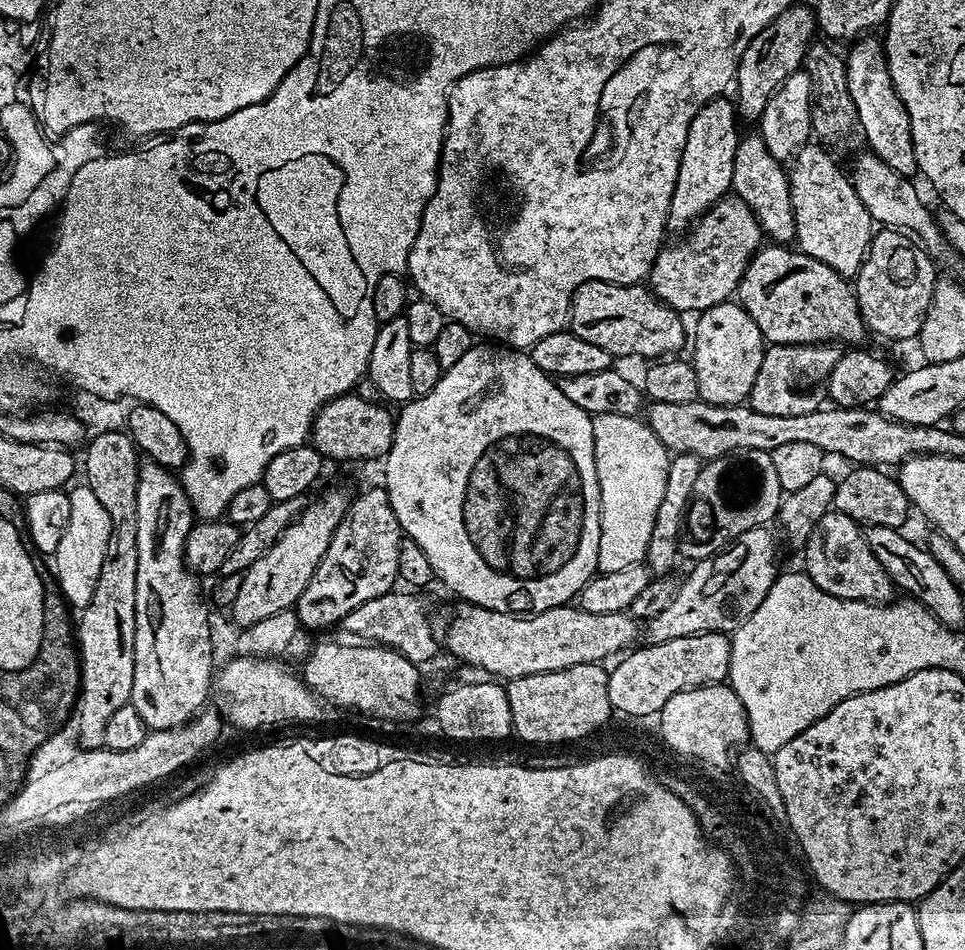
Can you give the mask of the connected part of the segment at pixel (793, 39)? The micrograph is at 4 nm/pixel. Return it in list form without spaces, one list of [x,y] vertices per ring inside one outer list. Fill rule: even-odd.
[[[800,2],[793,3],[778,18],[774,18],[772,24],[762,29],[760,33],[746,46],[746,50],[740,59],[740,65],[736,68],[735,99],[738,101],[738,112],[752,122],[759,121],[762,110],[766,110],[766,102],[774,90],[792,72],[801,71],[805,63],[808,49],[817,35],[816,13],[811,7],[803,8]]]

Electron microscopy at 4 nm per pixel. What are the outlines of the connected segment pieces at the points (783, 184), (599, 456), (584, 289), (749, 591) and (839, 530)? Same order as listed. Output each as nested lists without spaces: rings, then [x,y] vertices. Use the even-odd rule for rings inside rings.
[[[759,131],[741,135],[740,145],[734,154],[734,178],[731,191],[758,218],[760,229],[776,244],[790,244],[795,241],[796,223],[794,222],[794,210],[790,198],[790,186],[788,185],[788,172],[785,165],[770,150],[766,150],[766,142],[760,137]]]
[[[602,414],[593,419],[594,426],[594,462],[598,474],[598,486],[600,487],[600,541],[598,542],[598,569],[601,573],[610,570],[622,570],[625,566],[634,566],[641,563],[648,555],[650,546],[650,534],[654,530],[654,518],[658,514],[658,506],[662,503],[662,490],[666,490],[666,474],[668,473],[669,451],[658,440],[652,429],[643,419],[634,416],[619,416],[618,414]]]
[[[601,280],[582,282],[578,290],[572,295],[572,305],[568,311],[567,327],[578,338],[594,346],[602,346],[614,358],[620,356],[652,356],[648,358],[668,358],[684,344],[684,324],[681,313],[673,310],[669,304],[664,304],[653,293],[639,284],[611,284]]]
[[[767,527],[746,530],[738,540],[720,549],[707,560],[697,560],[691,565],[692,573],[679,581],[676,596],[662,610],[646,622],[647,643],[661,644],[670,638],[686,638],[703,632],[731,634],[743,626],[746,618],[762,606],[762,598],[776,581],[776,540]]]
[[[829,510],[813,527],[802,547],[804,553],[803,571],[826,594],[843,600],[871,600],[888,602],[893,599],[894,585],[886,574],[882,562],[870,554],[870,546],[866,546],[864,528],[850,519],[846,514]]]

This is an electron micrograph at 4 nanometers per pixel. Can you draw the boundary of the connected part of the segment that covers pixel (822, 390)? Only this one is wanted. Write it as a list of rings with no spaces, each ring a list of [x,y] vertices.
[[[831,343],[771,345],[764,353],[762,366],[758,366],[758,378],[754,378],[747,403],[762,414],[810,414],[816,411],[825,399],[828,375],[840,355],[841,349]]]

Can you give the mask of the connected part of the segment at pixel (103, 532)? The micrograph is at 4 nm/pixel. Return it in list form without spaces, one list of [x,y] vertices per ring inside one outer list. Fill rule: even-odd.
[[[87,486],[71,489],[70,526],[66,526],[66,534],[62,534],[62,542],[58,542],[58,550],[54,553],[54,571],[65,600],[73,609],[82,610],[90,602],[94,594],[94,586],[98,578],[98,570],[102,570],[102,554],[106,550],[106,542],[110,538],[110,518],[102,504]]]

